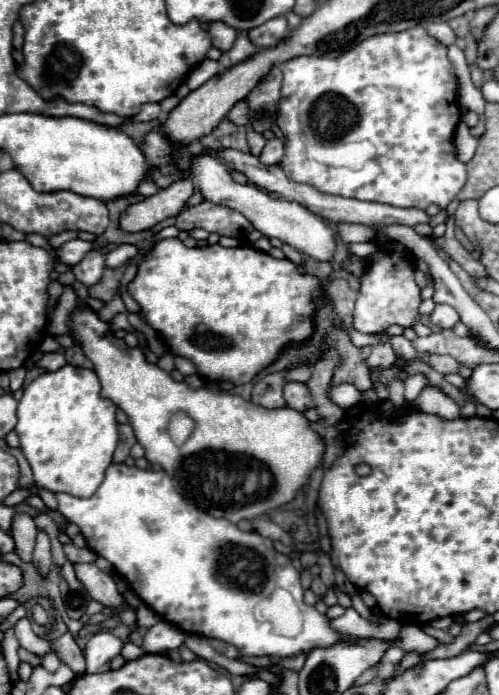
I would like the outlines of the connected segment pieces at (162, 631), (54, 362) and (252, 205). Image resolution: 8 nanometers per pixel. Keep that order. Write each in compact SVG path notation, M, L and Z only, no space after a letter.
M159 621L157 625L149 627L143 635L141 649L145 653L165 653L169 649L177 649L185 639L185 633L169 621Z
M45 353L45 355L37 361L37 365L39 365L41 369L45 369L45 371L57 371L57 369L65 367L67 361L65 361L63 353Z
M207 153L199 155L191 161L191 167L189 167L189 171L185 171L185 177L195 183L197 191L201 191L207 201L213 201L219 205L229 205L231 209L243 213L253 223L253 227L257 231L261 231L265 237L281 239L283 243L291 245L293 249L297 249L299 253L305 253L307 257L311 257L315 261L333 261L335 247L337 247L337 233L321 219L321 215L311 213L307 207L303 207L295 201L281 199L281 197L271 197L269 193L265 193L263 189L259 189L255 185L235 183L231 179L231 173L227 171L227 167L221 165L215 157L211 157Z

